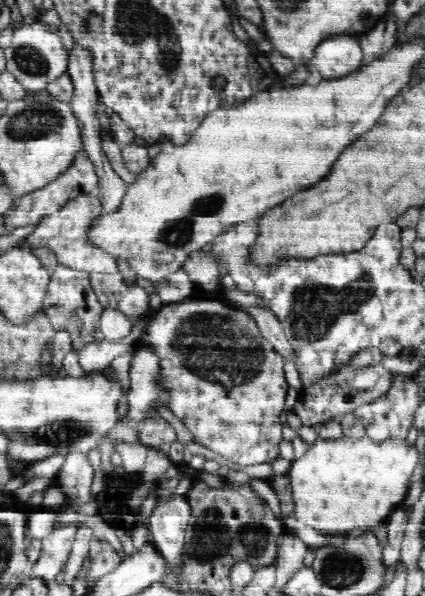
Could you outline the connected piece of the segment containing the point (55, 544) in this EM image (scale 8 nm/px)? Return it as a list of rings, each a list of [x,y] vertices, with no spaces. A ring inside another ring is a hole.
[[[79,522],[61,530],[55,530],[43,540],[41,557],[33,568],[31,575],[39,575],[45,580],[51,580],[69,560],[69,555],[78,542],[79,528],[84,529]]]

